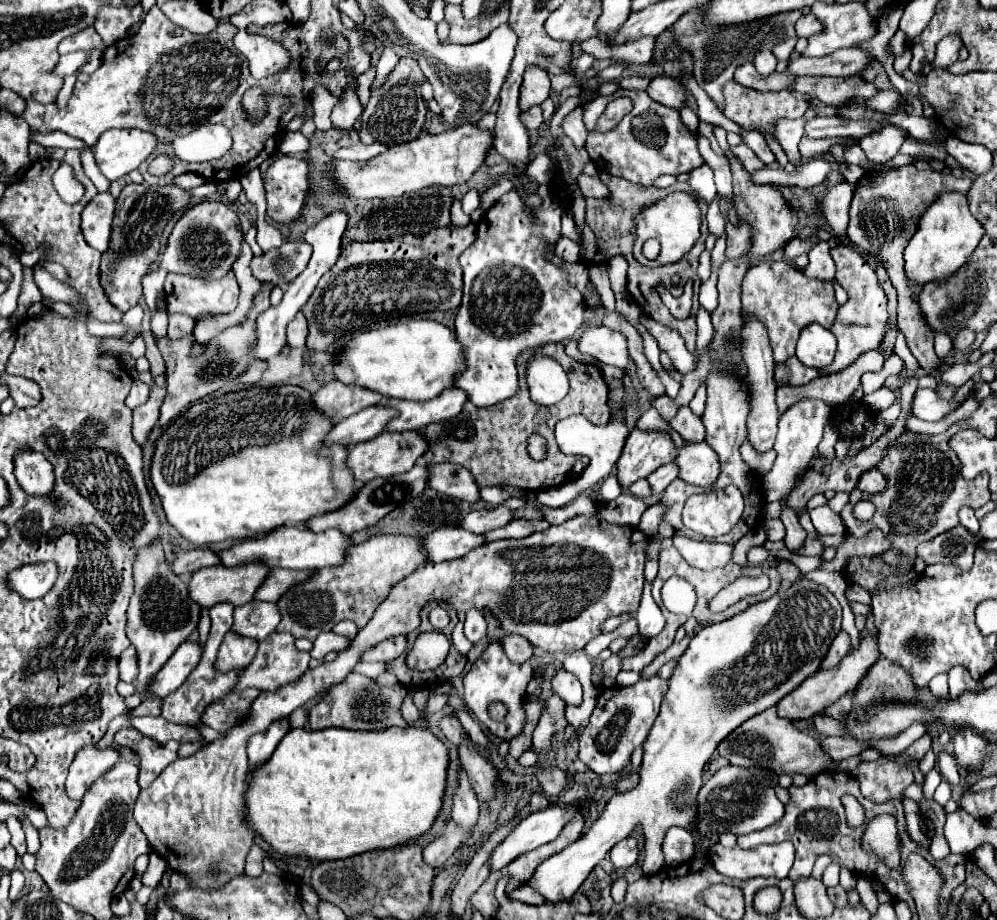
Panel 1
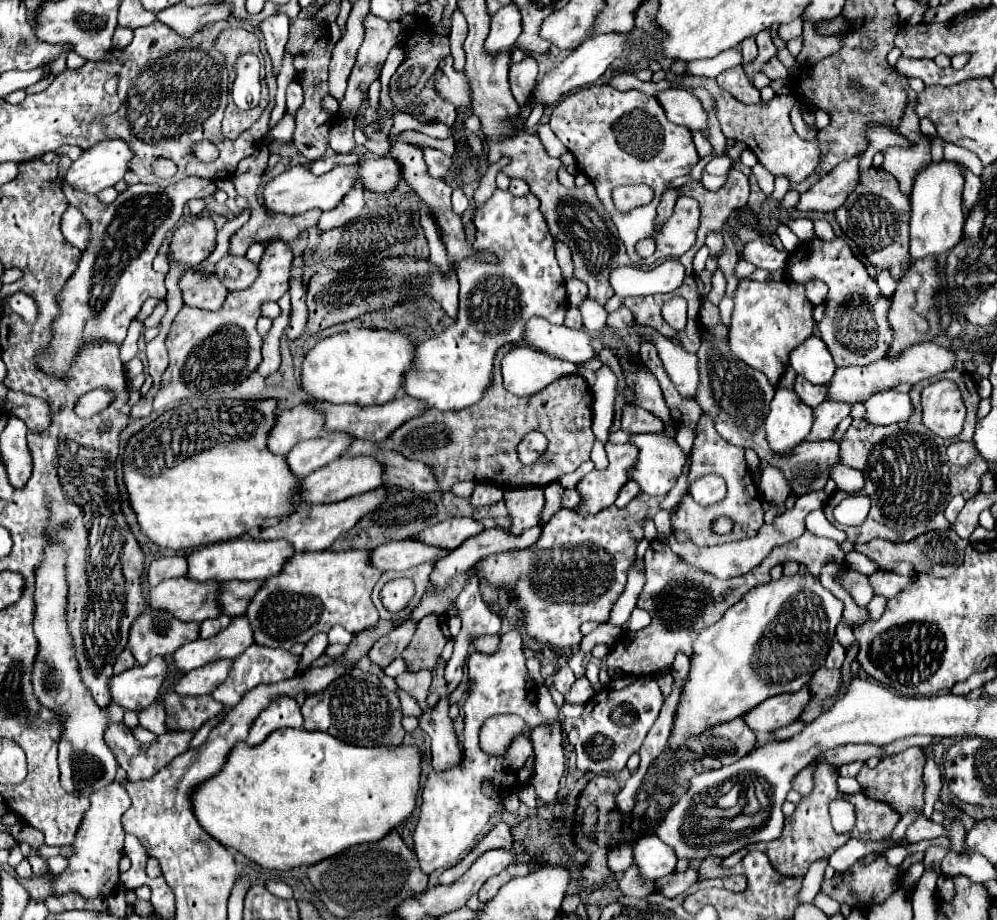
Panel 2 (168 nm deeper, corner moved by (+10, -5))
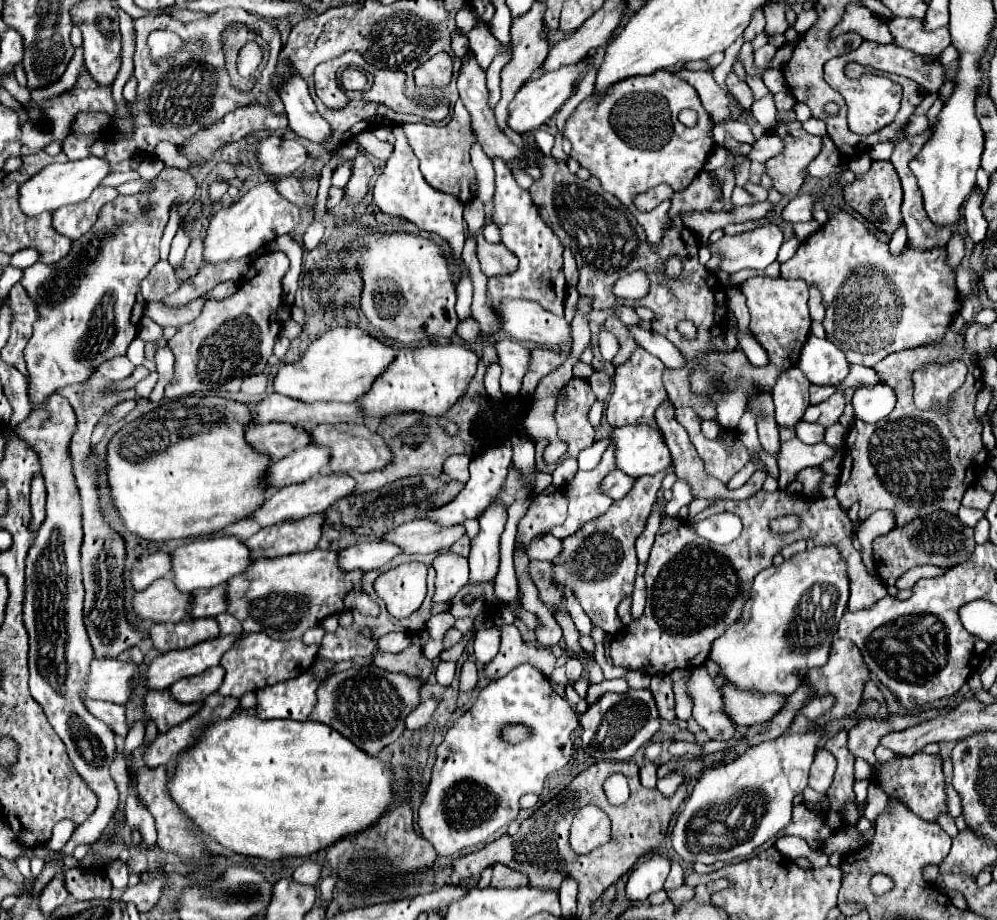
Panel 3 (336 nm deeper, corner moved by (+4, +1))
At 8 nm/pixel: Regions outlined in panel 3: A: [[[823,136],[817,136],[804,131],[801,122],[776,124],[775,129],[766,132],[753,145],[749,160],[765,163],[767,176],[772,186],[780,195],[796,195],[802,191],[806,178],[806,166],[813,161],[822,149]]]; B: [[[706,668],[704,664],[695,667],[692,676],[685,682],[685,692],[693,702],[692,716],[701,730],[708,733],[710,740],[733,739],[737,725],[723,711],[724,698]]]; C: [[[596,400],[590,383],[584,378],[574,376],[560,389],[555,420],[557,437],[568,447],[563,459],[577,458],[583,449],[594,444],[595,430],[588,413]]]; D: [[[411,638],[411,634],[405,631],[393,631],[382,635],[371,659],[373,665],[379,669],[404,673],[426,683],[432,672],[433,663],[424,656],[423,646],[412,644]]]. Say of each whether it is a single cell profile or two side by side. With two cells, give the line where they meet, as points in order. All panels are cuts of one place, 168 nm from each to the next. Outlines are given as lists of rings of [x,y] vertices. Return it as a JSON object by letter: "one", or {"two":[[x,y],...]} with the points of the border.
{"A":{"two":[[771,131],[783,140],[784,146],[781,151],[764,162]]},"B":"one","C":"one","D":{"two":[[411,644],[398,652],[389,652],[379,648],[377,650]]}}

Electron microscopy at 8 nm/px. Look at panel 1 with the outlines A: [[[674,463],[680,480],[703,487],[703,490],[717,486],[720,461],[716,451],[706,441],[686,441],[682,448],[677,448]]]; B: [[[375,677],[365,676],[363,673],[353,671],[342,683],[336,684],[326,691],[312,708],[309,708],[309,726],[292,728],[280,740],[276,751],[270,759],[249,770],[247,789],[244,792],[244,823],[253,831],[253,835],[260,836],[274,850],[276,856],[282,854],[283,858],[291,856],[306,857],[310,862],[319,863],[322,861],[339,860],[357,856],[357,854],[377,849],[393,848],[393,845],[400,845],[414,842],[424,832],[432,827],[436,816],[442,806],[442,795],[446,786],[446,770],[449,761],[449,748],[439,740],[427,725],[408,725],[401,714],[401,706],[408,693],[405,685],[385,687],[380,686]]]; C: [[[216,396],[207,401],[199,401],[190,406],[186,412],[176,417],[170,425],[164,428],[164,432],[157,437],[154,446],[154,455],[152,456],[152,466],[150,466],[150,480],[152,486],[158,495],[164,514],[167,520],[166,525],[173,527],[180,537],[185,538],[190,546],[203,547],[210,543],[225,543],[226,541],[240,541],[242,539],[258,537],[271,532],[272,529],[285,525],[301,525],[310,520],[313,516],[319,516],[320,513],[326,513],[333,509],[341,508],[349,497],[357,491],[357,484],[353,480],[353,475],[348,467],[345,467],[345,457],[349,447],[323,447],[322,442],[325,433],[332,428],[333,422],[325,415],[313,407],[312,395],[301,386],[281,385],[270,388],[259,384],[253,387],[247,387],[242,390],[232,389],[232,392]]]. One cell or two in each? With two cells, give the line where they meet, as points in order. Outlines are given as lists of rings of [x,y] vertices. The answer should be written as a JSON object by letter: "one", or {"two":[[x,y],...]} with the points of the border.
{"A":"one","B":{"two":[[409,726],[369,731],[335,726],[322,730],[308,727]]},"C":"one"}

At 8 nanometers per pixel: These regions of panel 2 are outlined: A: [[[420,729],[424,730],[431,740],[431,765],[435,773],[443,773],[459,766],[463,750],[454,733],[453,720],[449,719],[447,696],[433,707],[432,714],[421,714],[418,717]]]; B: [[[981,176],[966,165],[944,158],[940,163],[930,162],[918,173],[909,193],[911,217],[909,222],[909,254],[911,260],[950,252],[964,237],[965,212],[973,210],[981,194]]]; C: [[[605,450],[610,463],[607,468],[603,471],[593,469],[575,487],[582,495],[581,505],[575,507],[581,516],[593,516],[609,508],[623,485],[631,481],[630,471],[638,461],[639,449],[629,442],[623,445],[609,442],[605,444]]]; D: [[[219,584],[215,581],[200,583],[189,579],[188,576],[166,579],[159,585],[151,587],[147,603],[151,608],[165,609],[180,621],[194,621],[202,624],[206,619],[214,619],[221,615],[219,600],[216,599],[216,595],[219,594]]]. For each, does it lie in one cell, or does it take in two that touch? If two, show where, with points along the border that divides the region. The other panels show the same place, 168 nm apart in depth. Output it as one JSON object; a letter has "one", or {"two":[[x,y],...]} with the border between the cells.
{"A":"one","B":{"two":[[958,164],[958,169],[963,179],[962,207],[965,211]]},"C":"one","D":"one"}

